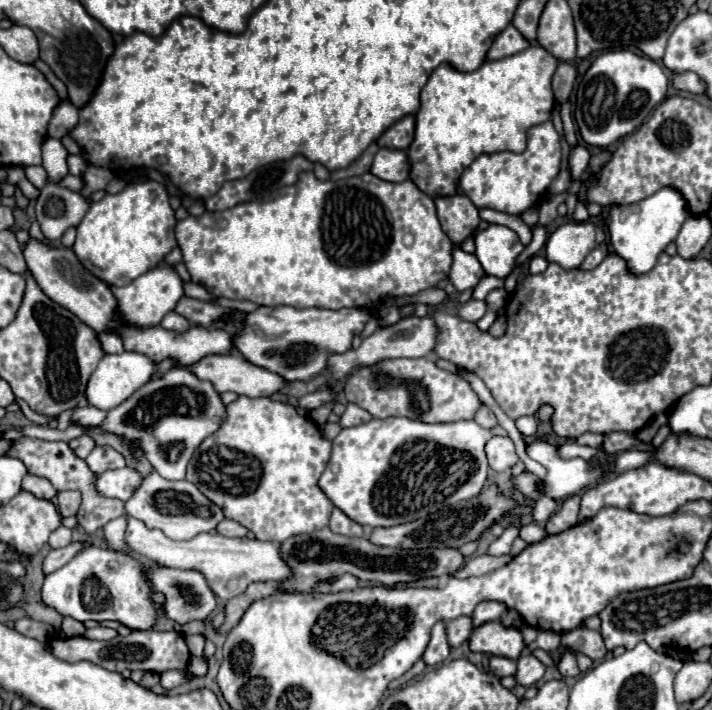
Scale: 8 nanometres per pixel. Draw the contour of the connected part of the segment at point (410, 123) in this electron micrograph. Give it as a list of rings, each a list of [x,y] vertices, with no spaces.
[[[404,116],[402,120],[398,120],[396,124],[392,124],[380,138],[378,138],[378,146],[382,148],[396,148],[396,150],[406,150],[412,140],[414,140],[414,126],[416,126],[416,118]]]

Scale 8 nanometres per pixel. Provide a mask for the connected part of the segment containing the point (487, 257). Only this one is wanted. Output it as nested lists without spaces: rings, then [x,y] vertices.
[[[490,224],[476,234],[476,258],[486,274],[506,278],[514,270],[518,254],[524,250],[518,234],[506,226]]]

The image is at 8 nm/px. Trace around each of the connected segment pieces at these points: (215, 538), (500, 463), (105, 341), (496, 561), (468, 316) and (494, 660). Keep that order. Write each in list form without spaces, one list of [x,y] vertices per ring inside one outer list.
[[[126,516],[126,542],[140,556],[168,568],[198,570],[208,580],[208,586],[222,600],[230,600],[246,590],[248,584],[260,580],[284,580],[290,576],[290,568],[280,556],[280,548],[274,542],[260,542],[250,538],[226,538],[218,532],[208,532],[194,536],[190,540],[170,540],[158,528],[148,528],[142,520]]]
[[[494,436],[488,444],[486,444],[486,456],[488,456],[488,464],[494,470],[508,470],[518,462],[516,450],[514,450],[514,442],[506,436]]]
[[[98,334],[100,342],[102,342],[102,348],[106,354],[120,354],[124,352],[124,346],[122,346],[122,340],[118,334]]]
[[[482,554],[482,556],[470,556],[466,560],[466,564],[454,574],[456,578],[468,578],[468,576],[482,576],[488,574],[500,566],[504,566],[510,560],[510,556],[490,556],[490,554]]]
[[[474,298],[460,304],[458,310],[456,310],[456,316],[460,316],[462,320],[468,320],[468,322],[478,322],[484,314],[486,314],[486,302],[474,300]]]
[[[492,656],[492,658],[490,658],[490,670],[492,670],[498,678],[514,676],[514,674],[516,674],[516,662],[514,662],[514,660],[508,660],[508,658]]]

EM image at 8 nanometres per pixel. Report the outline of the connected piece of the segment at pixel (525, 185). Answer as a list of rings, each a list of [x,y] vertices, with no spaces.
[[[548,120],[528,130],[526,150],[522,154],[496,152],[478,156],[460,176],[460,188],[464,188],[464,194],[478,208],[492,208],[506,214],[522,214],[544,196],[550,182],[558,176],[560,166],[562,166],[560,136],[554,124]]]

